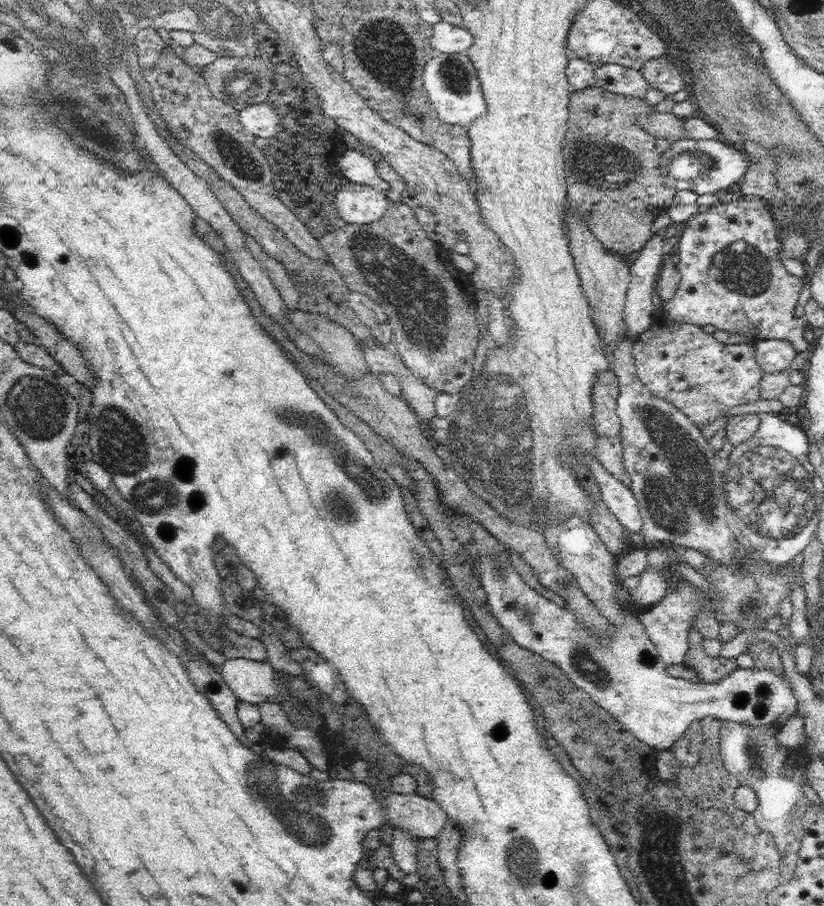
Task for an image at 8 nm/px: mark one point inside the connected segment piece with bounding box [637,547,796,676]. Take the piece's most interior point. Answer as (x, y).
(748, 593)

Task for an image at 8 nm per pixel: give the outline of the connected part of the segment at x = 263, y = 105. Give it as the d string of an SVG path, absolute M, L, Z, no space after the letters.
M268 100L244 106L238 113L245 130L256 137L270 139L282 132L280 117Z

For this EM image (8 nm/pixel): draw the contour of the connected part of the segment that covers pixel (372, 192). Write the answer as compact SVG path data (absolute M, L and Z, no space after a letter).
M348 181L334 196L334 205L346 224L370 224L380 220L390 206L386 194L387 187Z

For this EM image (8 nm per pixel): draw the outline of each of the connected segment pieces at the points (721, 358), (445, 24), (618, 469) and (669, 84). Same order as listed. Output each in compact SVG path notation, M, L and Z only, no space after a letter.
M660 314L653 317L648 330L639 334L632 346L638 378L652 393L653 397L667 400L682 411L698 427L715 421L722 413L738 404L748 404L761 398L761 380L765 372L756 362L754 342L724 344L705 333L702 327L694 324L670 320Z
M440 20L433 26L431 45L436 53L466 53L473 42L472 34L467 29L448 20Z
M596 434L594 456L600 464L626 487L631 486L631 479L625 469L622 456L622 435L604 437Z
M665 57L648 60L640 70L651 88L670 95L686 87L681 71L681 68L674 66Z

